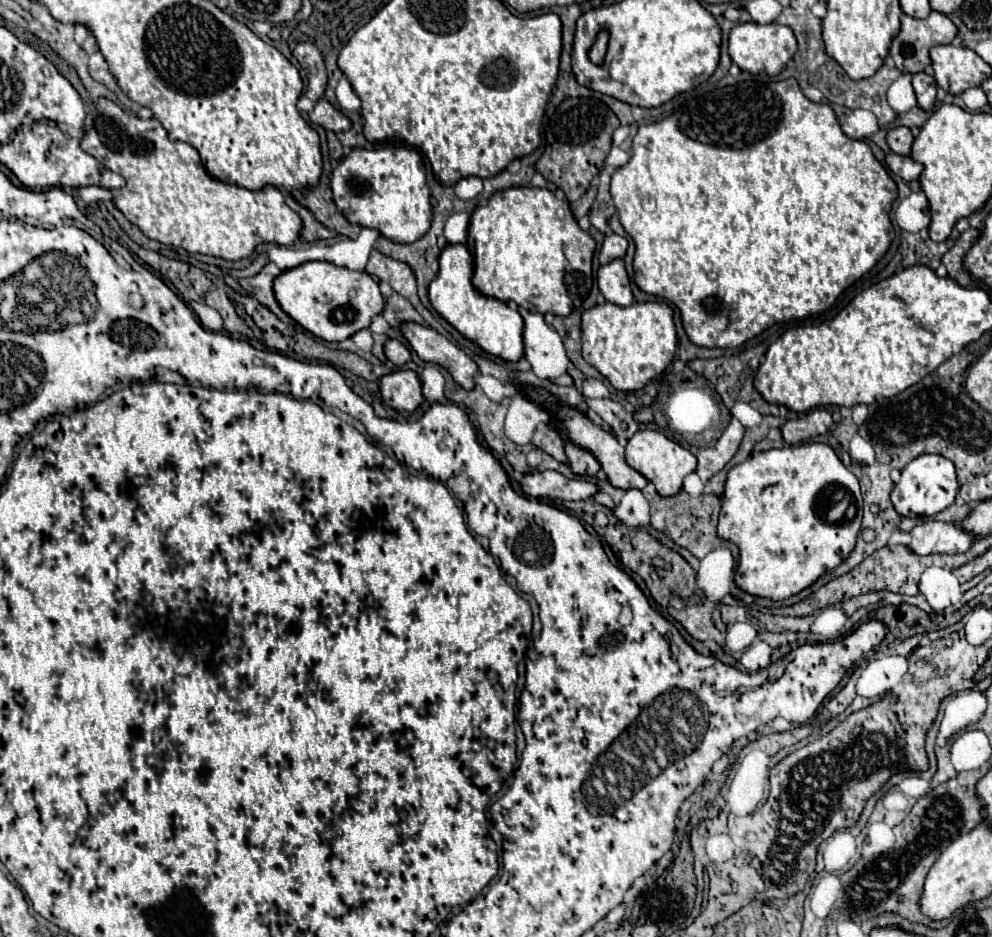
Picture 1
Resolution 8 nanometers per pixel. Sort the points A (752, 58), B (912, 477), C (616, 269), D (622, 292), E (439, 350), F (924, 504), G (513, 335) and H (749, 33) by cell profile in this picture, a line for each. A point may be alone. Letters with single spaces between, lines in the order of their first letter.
A H
B F
C D
E
G

